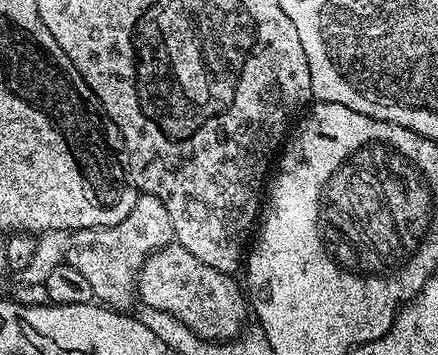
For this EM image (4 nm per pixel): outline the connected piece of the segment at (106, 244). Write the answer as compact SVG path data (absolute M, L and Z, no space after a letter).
M140 194L137 197L134 208L130 208L130 216L122 220L116 226L99 226L98 228L86 228L85 230L73 230L68 235L67 265L74 267L86 280L90 280L93 299L103 304L110 310L121 312L131 311L132 302L137 301L136 277L145 262L155 250L169 245L174 239L174 228L170 224L170 212L166 212L166 204L158 200L158 196Z

